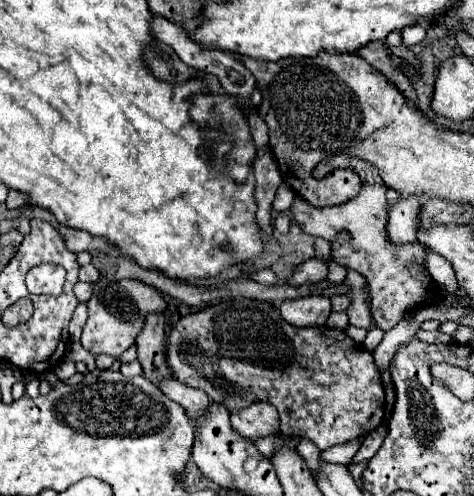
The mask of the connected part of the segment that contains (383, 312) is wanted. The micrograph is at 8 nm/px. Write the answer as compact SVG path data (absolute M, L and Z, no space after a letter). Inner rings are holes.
M334 156L328 160L322 160L316 168L314 168L314 176L324 178L330 170L336 168L350 168L354 170L364 186L362 192L352 198L348 204L342 206L326 206L326 208L314 208L308 202L304 202L302 198L296 198L292 204L292 214L294 220L298 222L298 226L306 232L312 234L316 238L324 238L332 244L332 260L340 266L344 266L346 270L356 270L360 272L370 288L370 310L372 310L372 318L376 322L378 328L382 330L390 330L394 328L406 312L414 312L418 306L425 306L432 303L431 291L426 284L412 276L412 272L408 270L410 264L418 264L422 270L426 268L426 252L424 246L418 242L412 244L392 244L392 240L388 240L386 234L386 224L388 224L388 202L386 202L386 192L388 186L380 180L376 168L372 168L372 164L368 164L366 160L360 158L352 158L352 156ZM346 232L350 236L350 240L346 242L336 242L338 234Z

